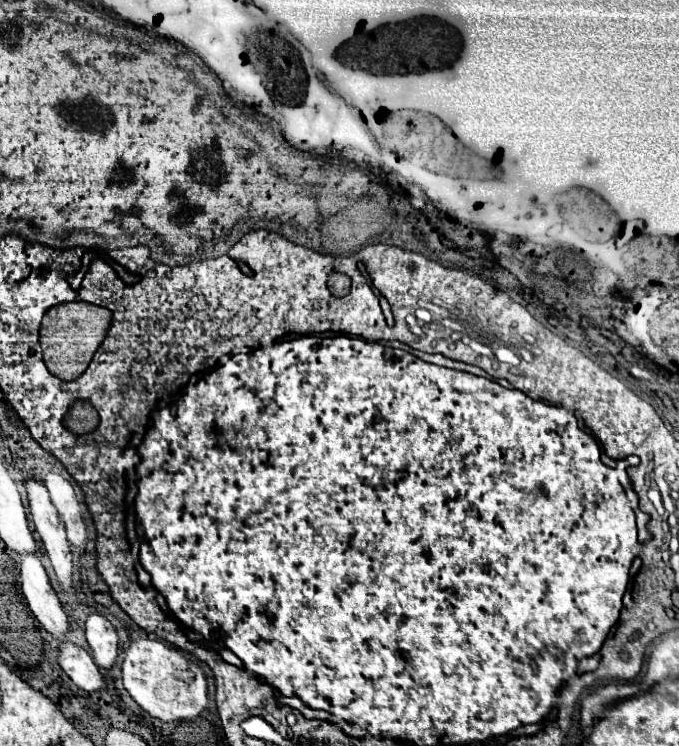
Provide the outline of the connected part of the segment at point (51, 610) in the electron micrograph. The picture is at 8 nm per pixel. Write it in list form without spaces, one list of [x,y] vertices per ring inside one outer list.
[[[21,554],[19,582],[21,582],[23,596],[25,596],[31,612],[39,620],[39,624],[47,632],[51,632],[55,638],[59,638],[59,640],[65,638],[69,632],[67,614],[65,614],[37,554]]]

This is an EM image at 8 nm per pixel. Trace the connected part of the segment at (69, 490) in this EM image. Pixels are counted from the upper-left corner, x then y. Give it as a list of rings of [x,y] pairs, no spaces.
[[[43,472],[41,482],[47,486],[47,490],[51,494],[51,502],[55,504],[59,518],[65,524],[67,540],[71,544],[83,548],[85,540],[87,540],[87,528],[85,528],[85,522],[81,518],[81,506],[79,506],[79,500],[75,496],[73,484],[55,472]]]

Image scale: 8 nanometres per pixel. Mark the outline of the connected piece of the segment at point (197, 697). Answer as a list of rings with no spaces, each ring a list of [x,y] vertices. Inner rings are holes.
[[[139,638],[125,650],[123,686],[131,698],[151,716],[163,722],[189,720],[199,716],[207,706],[207,680],[195,658],[169,646],[165,640]]]

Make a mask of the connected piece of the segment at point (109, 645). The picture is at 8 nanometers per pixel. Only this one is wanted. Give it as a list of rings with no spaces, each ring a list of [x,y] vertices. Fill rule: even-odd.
[[[91,614],[85,622],[85,636],[91,648],[93,662],[101,670],[109,670],[117,658],[117,634],[107,618],[99,614]]]

